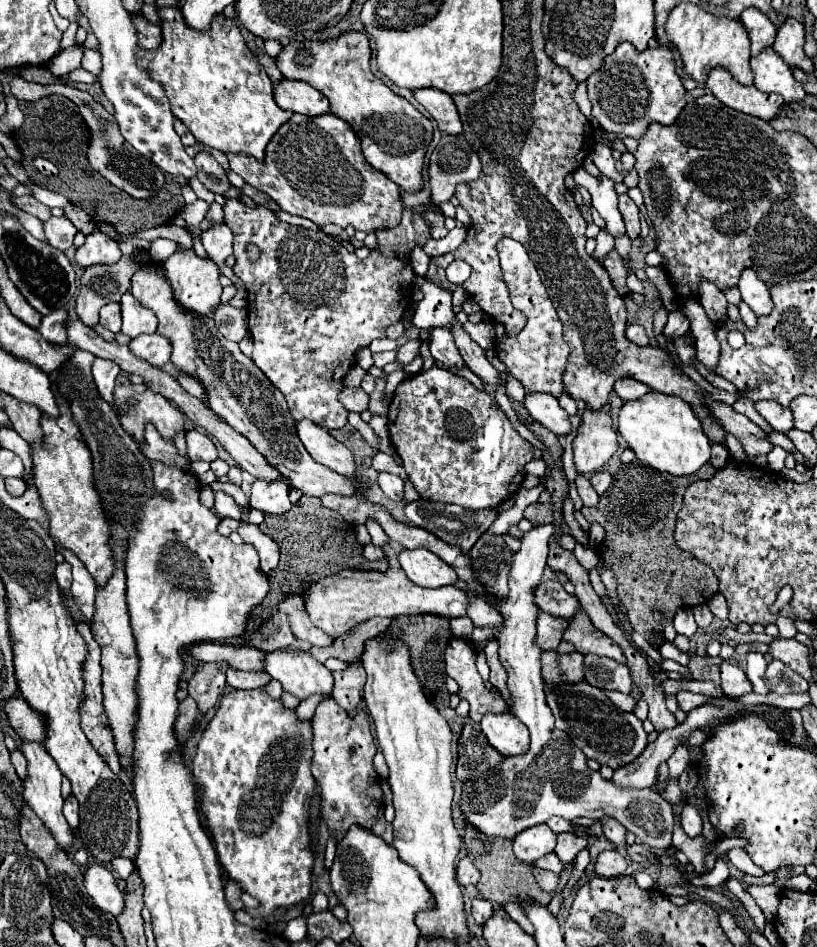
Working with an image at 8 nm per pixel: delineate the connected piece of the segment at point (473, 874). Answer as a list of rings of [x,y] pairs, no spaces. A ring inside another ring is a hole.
[[[464,857],[464,859],[458,861],[456,879],[458,879],[458,883],[460,883],[462,887],[466,887],[466,885],[476,885],[478,879],[480,879],[480,871],[474,867],[474,863],[472,863],[468,857]]]

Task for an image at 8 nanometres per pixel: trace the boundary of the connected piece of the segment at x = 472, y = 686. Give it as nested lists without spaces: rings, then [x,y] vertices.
[[[452,639],[452,641],[450,641],[450,645],[448,645],[448,649],[446,649],[446,673],[448,673],[454,681],[458,681],[458,685],[460,685],[458,695],[464,697],[464,699],[468,699],[468,703],[470,703],[470,719],[472,719],[474,725],[476,725],[486,713],[506,713],[506,711],[508,711],[508,705],[506,705],[506,701],[502,699],[502,695],[500,695],[500,693],[494,693],[494,695],[492,695],[492,691],[484,685],[484,681],[482,681],[482,677],[480,677],[480,673],[478,673],[478,669],[476,669],[476,649],[474,649],[472,641],[468,641],[468,639]]]

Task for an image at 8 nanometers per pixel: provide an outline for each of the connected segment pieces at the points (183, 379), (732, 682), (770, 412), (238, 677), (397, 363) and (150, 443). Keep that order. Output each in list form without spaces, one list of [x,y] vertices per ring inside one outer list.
[[[178,375],[178,383],[182,385],[182,389],[184,391],[188,391],[190,395],[194,395],[194,397],[198,397],[198,399],[202,399],[202,395],[204,395],[204,389],[202,389],[202,385],[200,385],[200,381],[198,379],[194,379],[194,377],[190,377],[190,375]]]
[[[722,663],[720,667],[720,677],[722,677],[722,691],[728,697],[742,697],[746,693],[752,693],[752,685],[746,677],[746,673],[732,663]]]
[[[758,401],[754,403],[756,411],[776,429],[776,431],[790,431],[792,429],[792,413],[788,407],[782,407],[778,403],[772,403],[772,401]]]
[[[228,669],[228,685],[234,689],[256,689],[256,687],[264,687],[270,677],[268,673],[248,673],[248,671],[236,671],[236,669]]]
[[[414,339],[408,341],[406,344],[401,346],[397,353],[397,358],[394,362],[389,363],[383,367],[383,370],[390,374],[397,369],[403,369],[407,364],[413,361],[420,354],[421,341],[419,339]]]
[[[152,425],[146,427],[146,445],[142,447],[142,451],[148,459],[156,459],[168,465],[178,465],[184,469],[188,467],[186,461],[176,453],[176,447],[170,441],[164,441]]]

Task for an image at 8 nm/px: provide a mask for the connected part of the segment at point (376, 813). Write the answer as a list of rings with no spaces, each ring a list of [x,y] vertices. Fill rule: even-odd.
[[[324,699],[312,717],[312,775],[322,787],[322,813],[336,837],[344,837],[350,825],[358,823],[386,843],[392,843],[392,825],[384,819],[380,779],[372,767],[376,745],[370,733],[368,715],[362,711],[350,717],[334,699]]]

